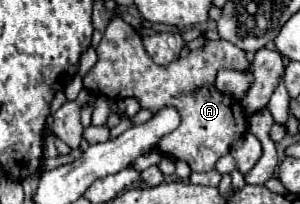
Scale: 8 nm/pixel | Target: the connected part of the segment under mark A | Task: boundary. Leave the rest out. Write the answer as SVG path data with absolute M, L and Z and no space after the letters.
M113 17L97 47L97 57L99 59L95 67L83 79L85 89L109 99L133 97L143 109L149 109L153 115L163 107L175 107L181 115L181 123L175 131L163 135L157 147L167 157L187 161L191 171L213 171L217 159L227 155L231 145L245 135L247 115L243 113L241 103L215 87L215 77L221 69L247 71L251 67L245 51L235 47L233 43L225 39L213 41L205 37L205 45L189 51L187 57L179 57L169 65L157 65L147 55L141 43L141 35L121 17Z

